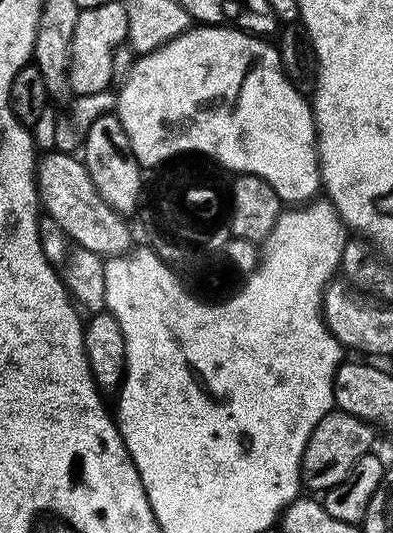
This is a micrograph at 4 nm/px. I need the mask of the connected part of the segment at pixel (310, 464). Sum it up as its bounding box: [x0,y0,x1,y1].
[302,410,375,494]

